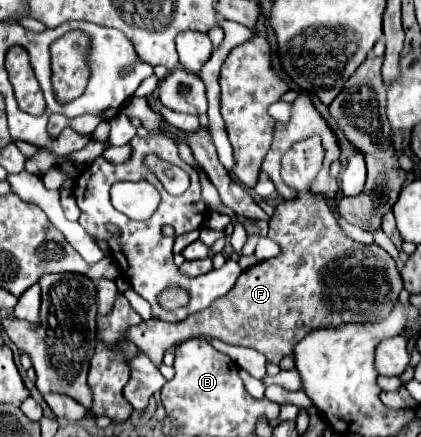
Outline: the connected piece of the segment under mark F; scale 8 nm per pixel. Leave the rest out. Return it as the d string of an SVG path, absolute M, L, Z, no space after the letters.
M318 137L304 139L296 143L284 157L282 157L282 179L286 185L294 187L298 191L298 199L284 201L276 207L272 219L270 219L270 233L268 237L280 245L280 255L272 257L268 261L256 263L254 267L246 269L238 283L234 285L234 291L230 295L224 295L222 299L216 299L206 311L190 315L190 319L182 323L166 323L160 319L142 321L138 327L130 327L126 337L144 351L154 365L162 363L162 357L166 349L190 339L190 337L216 337L230 345L246 345L250 349L260 351L268 363L280 363L282 357L292 355L296 343L300 343L310 331L320 327L336 327L340 323L350 321L372 321L372 319L384 319L396 305L398 295L402 291L402 277L394 263L394 259L378 245L364 245L358 243L342 233L342 229L336 225L336 217L324 197L312 195L308 191L312 179L318 175L322 167L324 149L320 145Z

